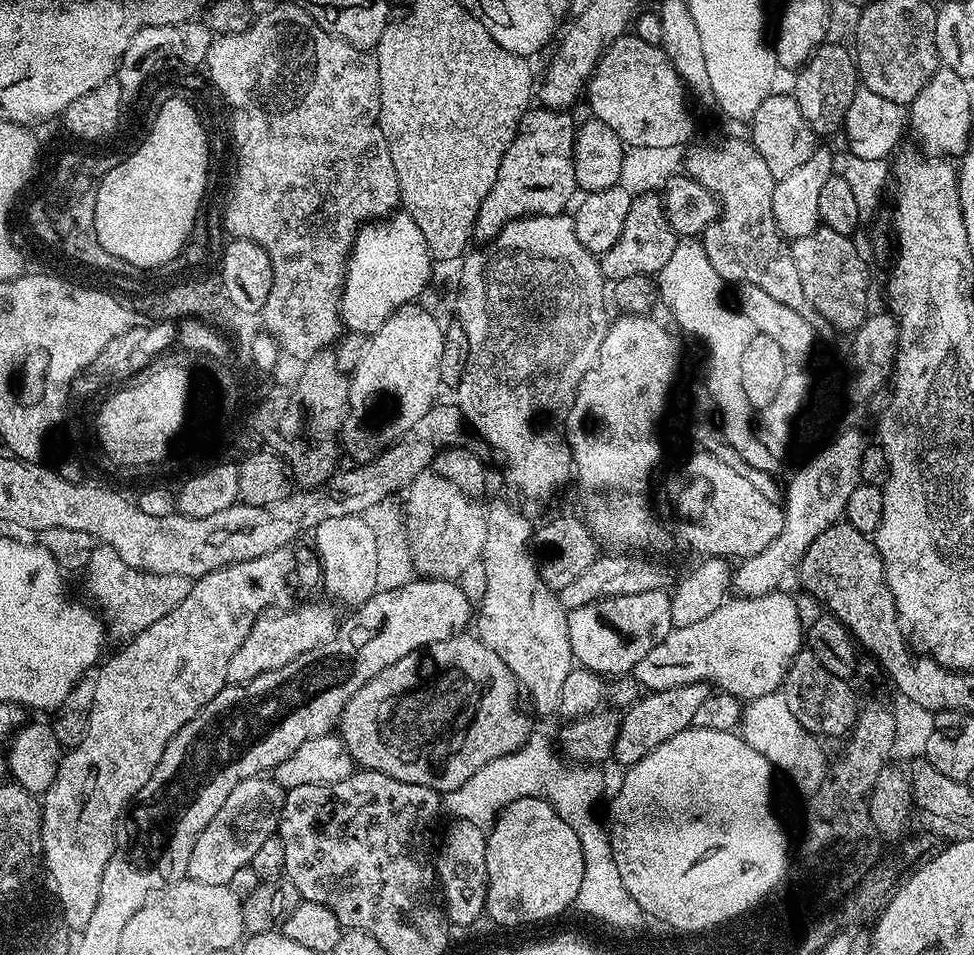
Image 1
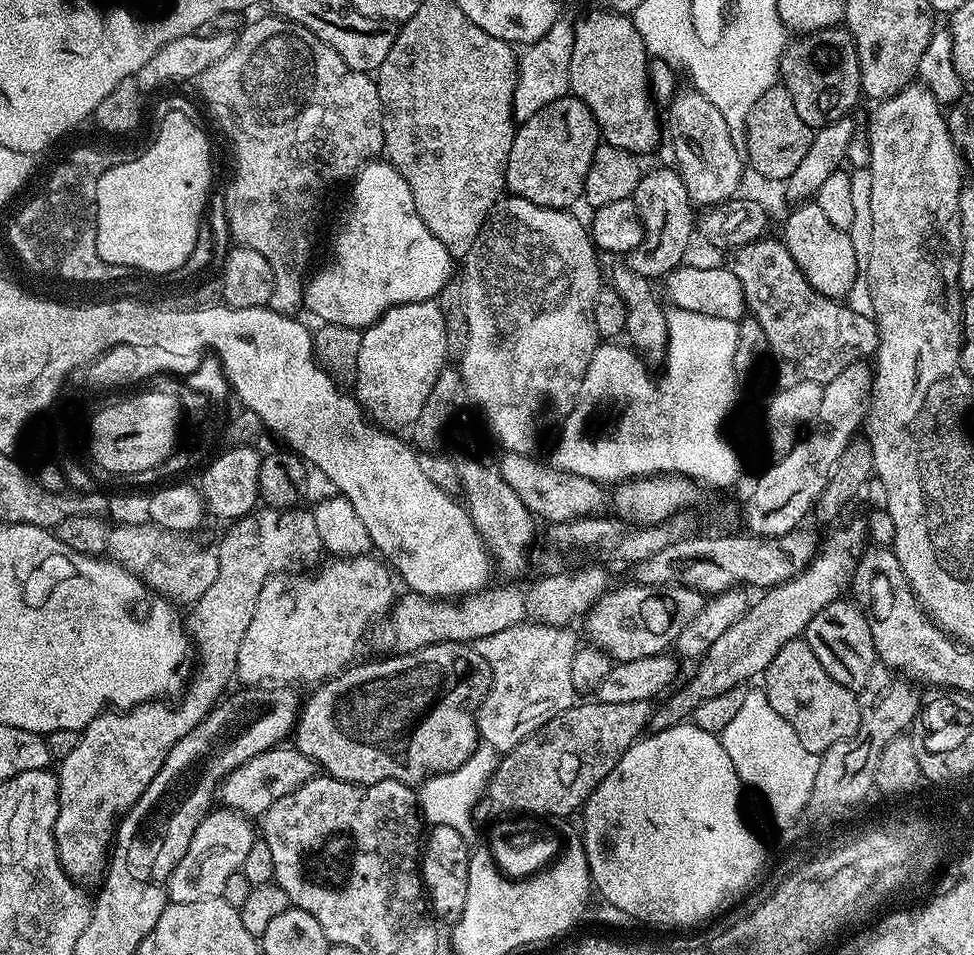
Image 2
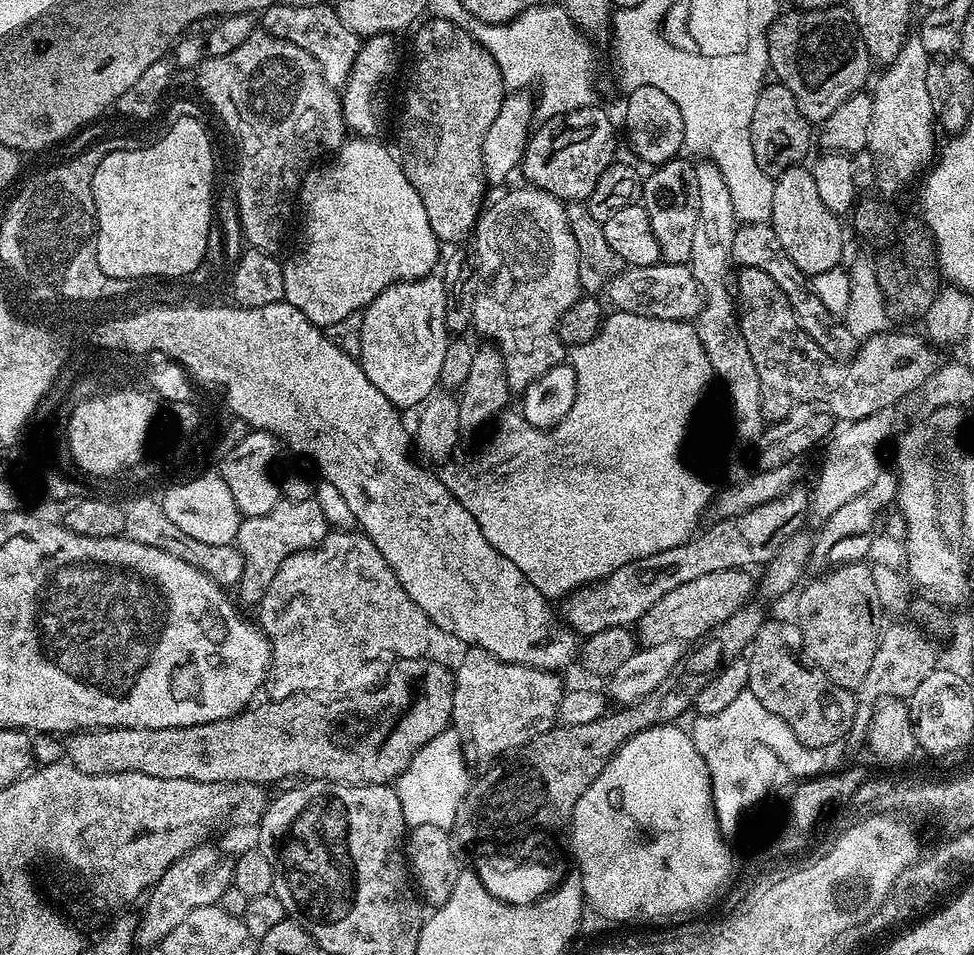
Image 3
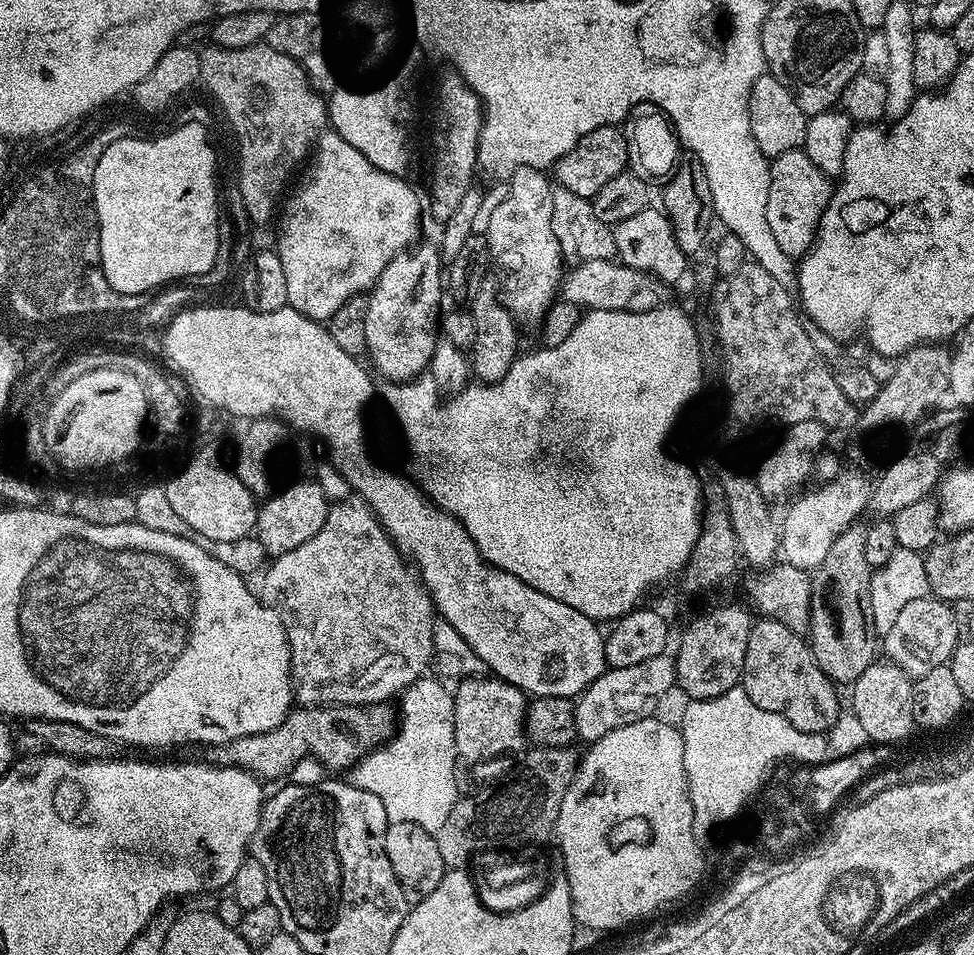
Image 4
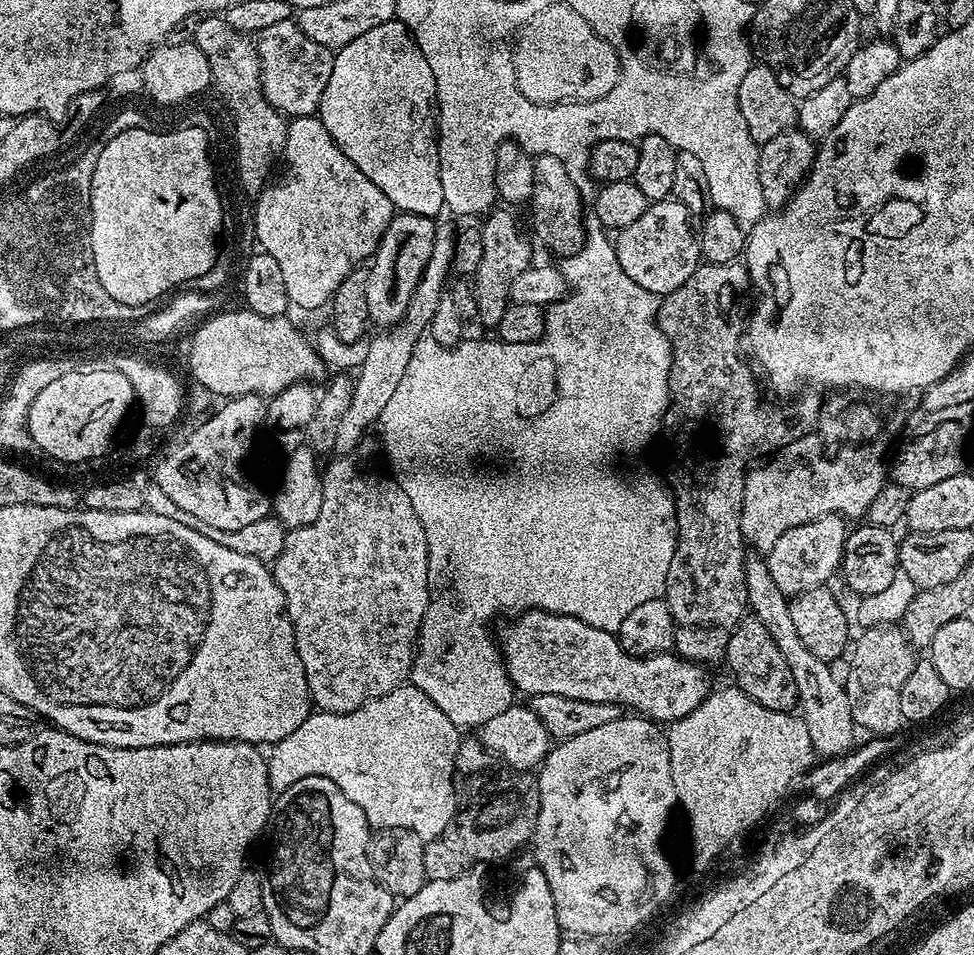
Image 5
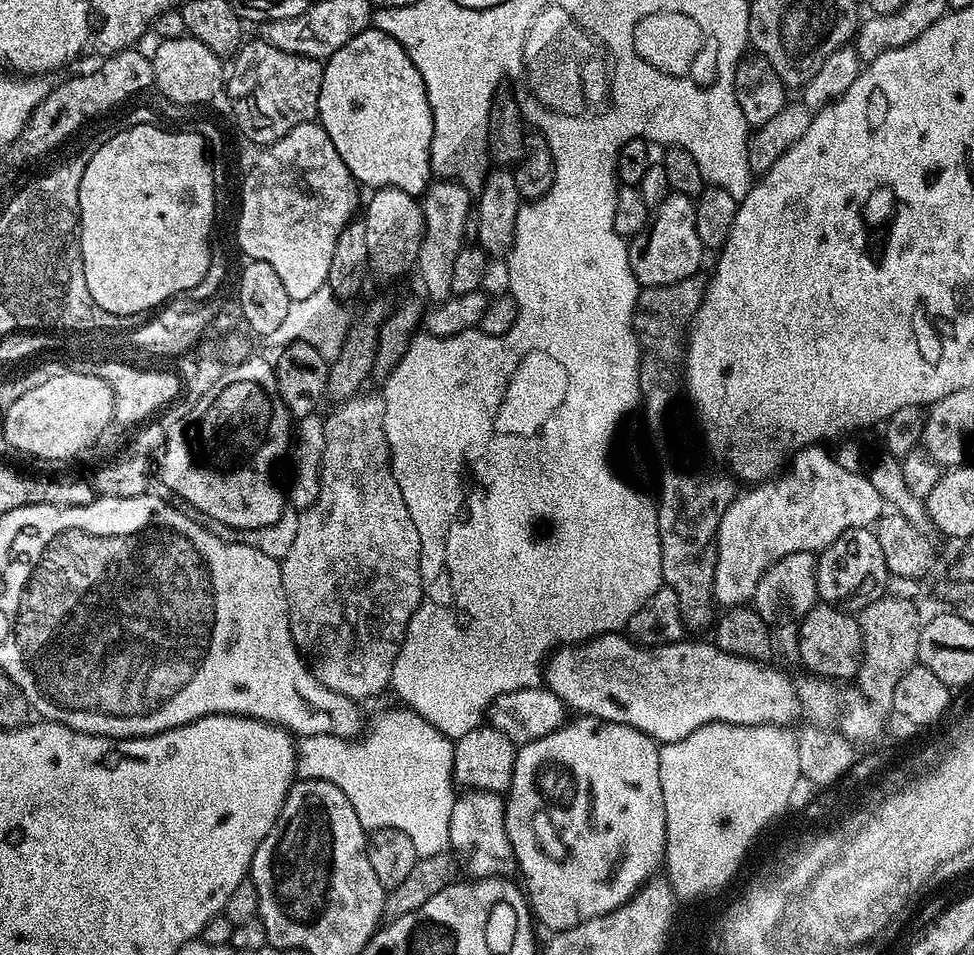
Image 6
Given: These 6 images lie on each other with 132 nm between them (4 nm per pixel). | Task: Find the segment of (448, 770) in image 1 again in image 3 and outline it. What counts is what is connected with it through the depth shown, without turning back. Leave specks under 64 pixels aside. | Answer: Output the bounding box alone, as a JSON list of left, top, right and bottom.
[66,660,454,786]

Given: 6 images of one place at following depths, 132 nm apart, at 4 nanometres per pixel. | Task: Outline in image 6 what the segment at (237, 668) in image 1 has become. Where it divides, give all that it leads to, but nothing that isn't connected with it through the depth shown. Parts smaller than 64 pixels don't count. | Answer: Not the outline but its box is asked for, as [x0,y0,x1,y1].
[280,394,424,702]

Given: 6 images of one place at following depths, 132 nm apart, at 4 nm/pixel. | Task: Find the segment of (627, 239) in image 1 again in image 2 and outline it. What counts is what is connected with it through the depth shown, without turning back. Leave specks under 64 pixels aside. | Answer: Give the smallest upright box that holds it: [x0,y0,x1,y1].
[626,166,694,282]

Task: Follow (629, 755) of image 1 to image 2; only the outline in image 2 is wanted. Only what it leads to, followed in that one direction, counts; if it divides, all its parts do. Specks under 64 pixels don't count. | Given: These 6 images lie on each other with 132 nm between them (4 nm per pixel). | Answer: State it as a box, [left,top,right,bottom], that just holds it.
[650,519,866,732]

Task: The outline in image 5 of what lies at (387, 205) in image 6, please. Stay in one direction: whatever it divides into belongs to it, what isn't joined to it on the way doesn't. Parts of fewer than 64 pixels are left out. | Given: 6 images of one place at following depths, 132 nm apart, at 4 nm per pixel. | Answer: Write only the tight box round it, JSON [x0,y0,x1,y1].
[366,212,437,325]

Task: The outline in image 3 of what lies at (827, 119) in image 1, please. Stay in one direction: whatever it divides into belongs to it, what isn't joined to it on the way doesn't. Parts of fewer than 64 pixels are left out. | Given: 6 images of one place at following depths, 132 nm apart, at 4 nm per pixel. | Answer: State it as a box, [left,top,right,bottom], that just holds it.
[768,7,870,122]

